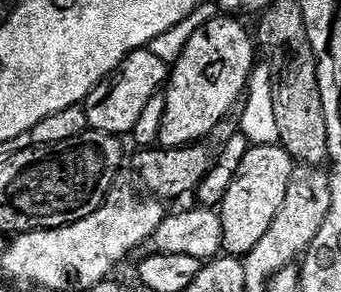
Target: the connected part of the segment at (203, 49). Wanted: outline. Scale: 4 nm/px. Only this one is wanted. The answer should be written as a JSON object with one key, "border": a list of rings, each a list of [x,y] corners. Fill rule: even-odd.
{"border":[[[218,17],[204,22],[189,39],[189,45],[181,53],[179,60],[169,71],[169,78],[165,88],[167,108],[165,117],[161,121],[161,133],[158,146],[163,149],[190,147],[203,141],[206,135],[211,135],[219,127],[219,122],[230,113],[244,98],[248,87],[251,71],[257,64],[257,47],[253,42],[253,35],[242,27],[240,20],[235,17]]]}

